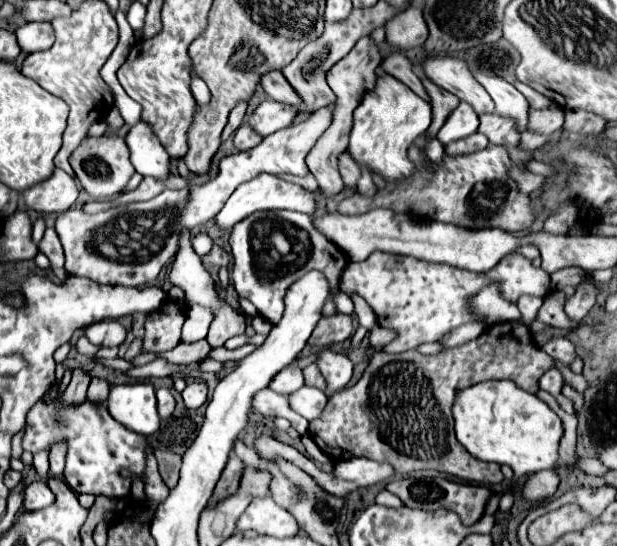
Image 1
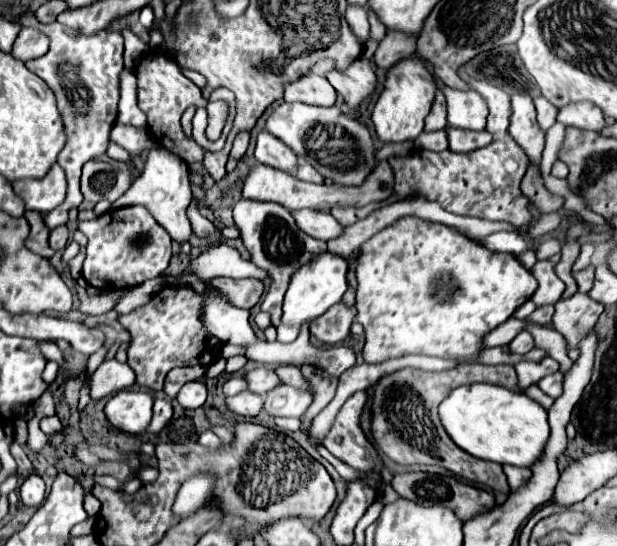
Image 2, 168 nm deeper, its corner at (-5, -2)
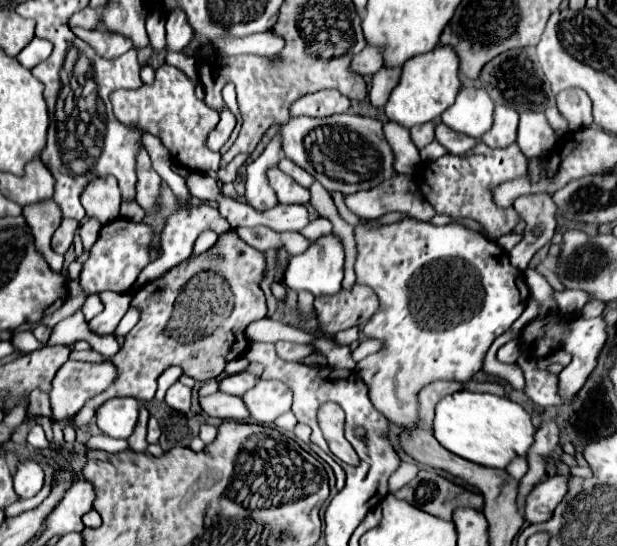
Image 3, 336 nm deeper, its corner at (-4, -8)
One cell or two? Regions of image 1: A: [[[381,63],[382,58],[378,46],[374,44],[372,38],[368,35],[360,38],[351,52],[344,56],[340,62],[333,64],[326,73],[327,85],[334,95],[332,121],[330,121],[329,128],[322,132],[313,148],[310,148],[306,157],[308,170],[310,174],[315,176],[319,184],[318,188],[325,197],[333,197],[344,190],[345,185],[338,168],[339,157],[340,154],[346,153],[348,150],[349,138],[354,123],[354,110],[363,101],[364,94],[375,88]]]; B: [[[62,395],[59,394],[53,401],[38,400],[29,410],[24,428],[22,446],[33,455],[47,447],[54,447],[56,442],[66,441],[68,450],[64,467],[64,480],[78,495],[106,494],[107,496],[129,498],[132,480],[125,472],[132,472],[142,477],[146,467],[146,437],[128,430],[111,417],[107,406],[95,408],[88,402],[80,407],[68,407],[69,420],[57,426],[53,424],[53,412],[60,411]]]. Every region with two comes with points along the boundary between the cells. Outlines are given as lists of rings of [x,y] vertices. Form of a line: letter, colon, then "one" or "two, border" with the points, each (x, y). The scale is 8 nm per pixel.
A: one
B: one

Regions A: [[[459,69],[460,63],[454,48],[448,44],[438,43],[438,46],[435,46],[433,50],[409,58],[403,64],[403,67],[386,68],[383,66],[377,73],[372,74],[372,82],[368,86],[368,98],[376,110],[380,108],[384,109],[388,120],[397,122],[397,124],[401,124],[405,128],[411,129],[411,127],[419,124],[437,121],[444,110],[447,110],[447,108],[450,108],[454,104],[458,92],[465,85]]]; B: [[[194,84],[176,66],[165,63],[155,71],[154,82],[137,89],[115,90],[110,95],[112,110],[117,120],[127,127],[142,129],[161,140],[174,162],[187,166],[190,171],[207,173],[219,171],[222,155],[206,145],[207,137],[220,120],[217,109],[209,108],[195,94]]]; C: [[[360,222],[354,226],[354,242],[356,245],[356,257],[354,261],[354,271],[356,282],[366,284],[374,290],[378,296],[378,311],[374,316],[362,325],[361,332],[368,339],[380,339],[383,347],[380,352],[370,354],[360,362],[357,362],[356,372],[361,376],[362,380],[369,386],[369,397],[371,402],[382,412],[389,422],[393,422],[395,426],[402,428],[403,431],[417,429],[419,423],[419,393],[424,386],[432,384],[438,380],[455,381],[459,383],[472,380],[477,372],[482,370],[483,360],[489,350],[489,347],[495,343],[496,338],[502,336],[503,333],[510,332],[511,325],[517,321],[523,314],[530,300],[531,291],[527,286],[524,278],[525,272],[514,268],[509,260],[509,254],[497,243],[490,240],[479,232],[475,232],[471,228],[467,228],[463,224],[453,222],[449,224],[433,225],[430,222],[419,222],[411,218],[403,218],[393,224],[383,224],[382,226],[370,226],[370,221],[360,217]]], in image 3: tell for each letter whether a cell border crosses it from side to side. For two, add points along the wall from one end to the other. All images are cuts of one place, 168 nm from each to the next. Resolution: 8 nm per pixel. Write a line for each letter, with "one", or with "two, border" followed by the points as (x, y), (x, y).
A: two, border (402, 67), (398, 82), (390, 92), (384, 108)
B: one
C: one

